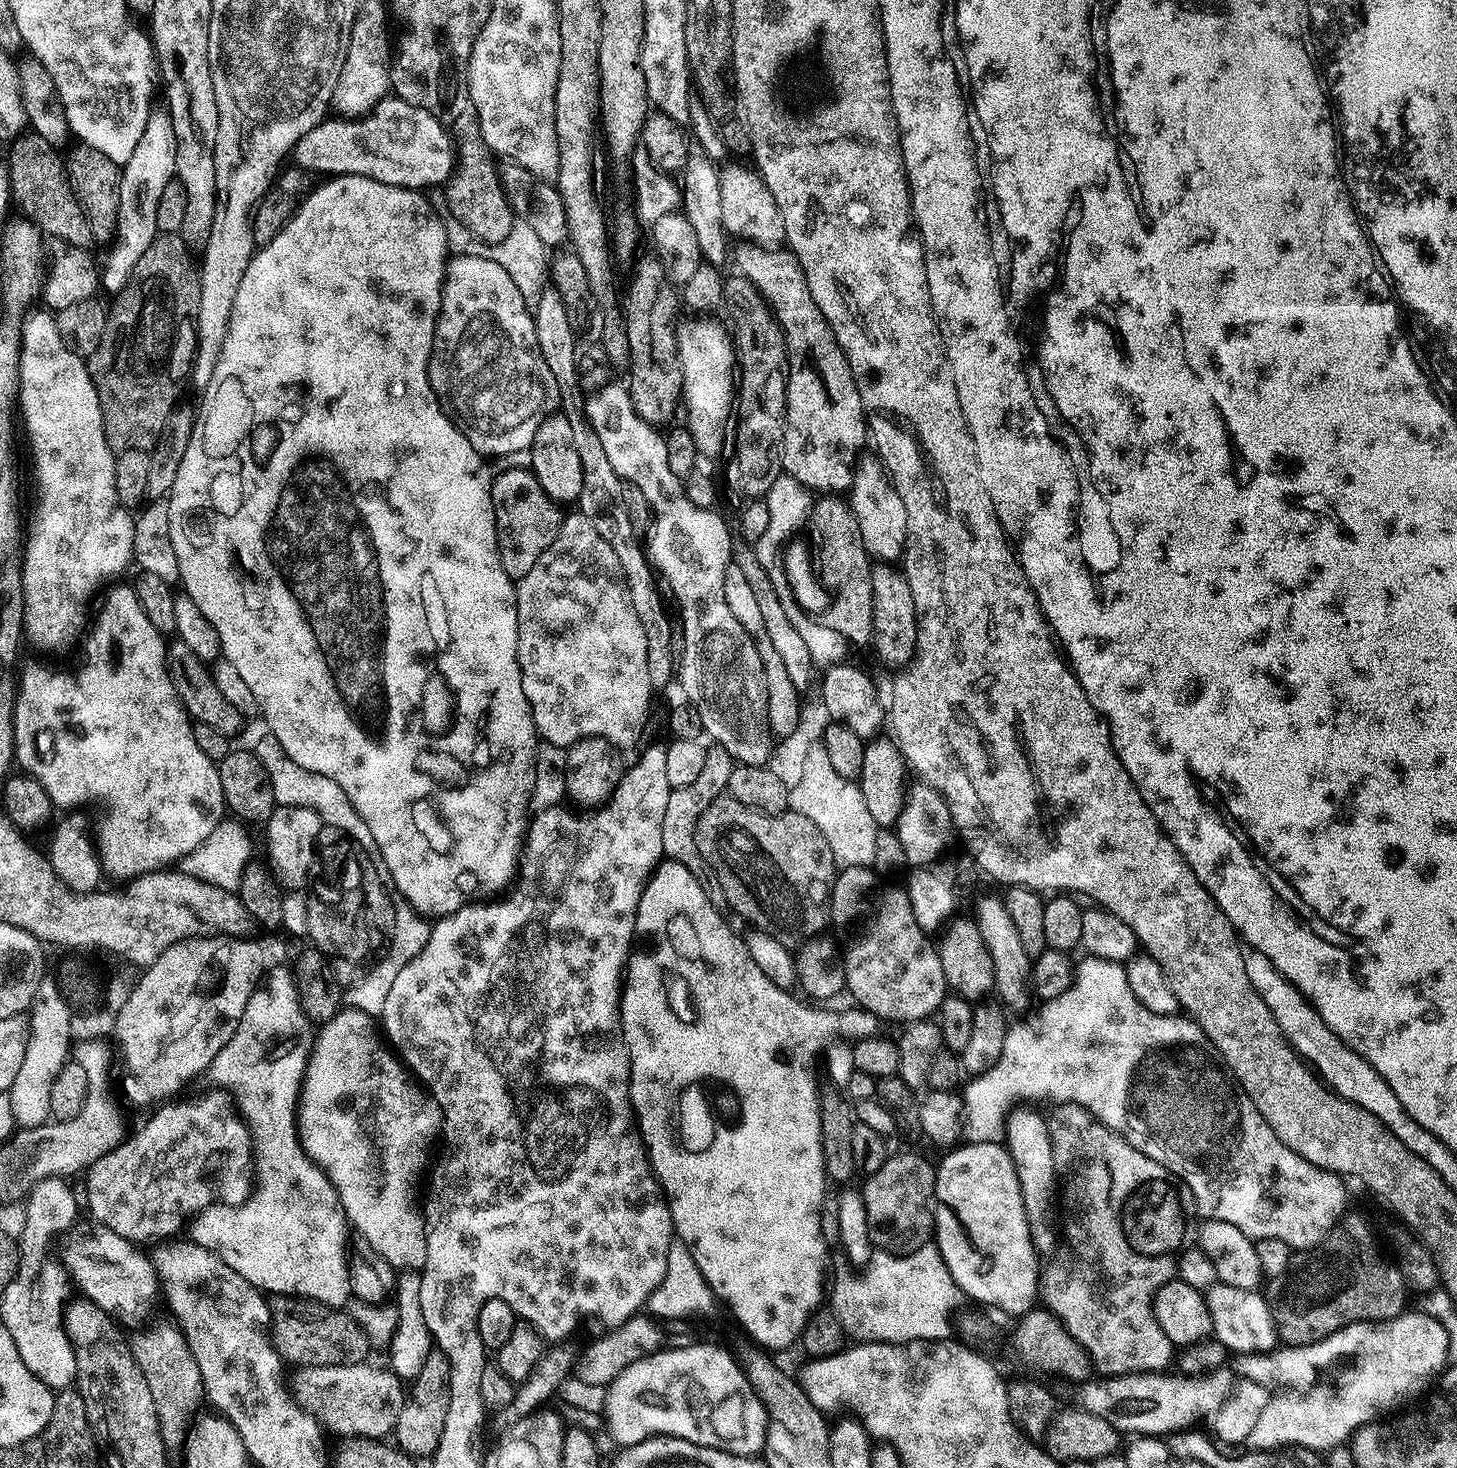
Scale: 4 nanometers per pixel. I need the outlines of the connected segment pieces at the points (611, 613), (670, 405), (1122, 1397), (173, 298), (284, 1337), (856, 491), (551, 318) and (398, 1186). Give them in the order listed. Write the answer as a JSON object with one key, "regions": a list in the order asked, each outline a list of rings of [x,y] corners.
{"regions":[[[[572,510],[569,516],[565,515],[560,522],[560,533],[554,538],[554,542],[534,562],[534,570],[526,574],[516,584],[516,609],[518,610],[518,666],[520,667],[520,678],[522,694],[528,703],[528,710],[532,715],[532,721],[536,727],[537,737],[545,744],[557,744],[562,749],[577,744],[580,740],[585,740],[588,736],[597,736],[603,740],[611,742],[613,749],[632,748],[640,740],[640,735],[644,732],[644,726],[648,722],[648,710],[652,706],[652,687],[654,681],[647,670],[647,648],[646,648],[646,630],[634,614],[632,602],[628,598],[627,591],[622,583],[621,577],[614,571],[616,568],[616,555],[614,550],[590,526],[590,518],[586,518],[579,510]]],[[[648,254],[640,261],[635,261],[636,269],[632,272],[632,285],[628,293],[622,296],[622,311],[626,321],[626,338],[630,342],[629,365],[626,369],[628,380],[626,387],[630,398],[634,402],[634,410],[650,425],[661,426],[676,412],[676,404],[682,400],[682,385],[684,379],[680,373],[680,357],[678,355],[678,331],[672,323],[676,320],[676,306],[678,308],[678,296],[670,283],[664,268],[655,255]]],[[[1141,1373],[1131,1376],[1089,1379],[1083,1385],[1079,1402],[1090,1414],[1104,1418],[1121,1433],[1134,1432],[1141,1437],[1161,1437],[1185,1429],[1192,1422],[1189,1379],[1180,1374]]],[[[179,234],[157,235],[146,254],[138,258],[138,266],[134,266],[128,285],[117,297],[118,308],[112,312],[98,350],[87,357],[88,373],[92,375],[102,410],[106,442],[114,454],[128,450],[150,453],[164,430],[169,427],[168,419],[180,396],[180,383],[183,385],[189,374],[189,369],[182,366],[181,359],[176,360],[176,356],[196,351],[200,269],[197,261],[192,261],[192,256],[193,253],[184,245]]],[[[276,1296],[271,1301],[272,1323],[270,1335],[276,1353],[285,1365],[314,1368],[316,1366],[338,1366],[358,1364],[369,1359],[368,1335],[350,1318],[347,1311],[328,1308],[311,1300],[294,1296]]],[[[861,451],[852,478],[851,496],[850,507],[852,513],[856,515],[858,530],[862,534],[862,546],[868,552],[869,557],[876,562],[899,561],[908,543],[906,506],[902,506],[902,498],[898,498],[883,464],[880,463],[880,457],[875,451]]],[[[545,285],[538,295],[533,310],[533,341],[541,360],[551,376],[556,379],[556,386],[562,400],[561,408],[568,420],[585,420],[583,416],[585,395],[582,389],[580,371],[575,364],[575,350],[578,345],[570,324],[569,307],[554,285]]],[[[340,1010],[337,1011],[336,1015],[332,1017],[331,1020],[327,1021],[323,1025],[324,1028],[319,1029],[318,1035],[315,1037],[314,1043],[312,1045],[312,1052],[308,1056],[308,1065],[306,1066],[306,1070],[304,1071],[304,1083],[300,1085],[300,1099],[298,1101],[298,1131],[300,1133],[300,1145],[304,1147],[304,1153],[319,1166],[319,1168],[328,1175],[330,1178],[330,1182],[334,1186],[334,1190],[338,1194],[338,1198],[340,1199],[340,1204],[344,1208],[344,1218],[345,1221],[349,1225],[352,1224],[354,1227],[354,1232],[358,1235],[364,1235],[367,1242],[370,1242],[371,1246],[389,1263],[389,1266],[394,1268],[395,1270],[399,1270],[400,1272],[420,1272],[426,1266],[426,1238],[424,1237],[424,1217],[422,1215],[421,1209],[418,1207],[418,1192],[416,1196],[416,1183],[421,1180],[425,1175],[426,1169],[429,1167],[430,1159],[428,1160],[428,1147],[431,1146],[432,1143],[437,1143],[438,1137],[442,1132],[442,1113],[440,1107],[438,1106],[438,1102],[435,1098],[432,1097],[413,1077],[410,1075],[407,1067],[397,1057],[394,1055],[393,1049],[389,1047],[387,1043],[382,1039],[381,1033],[378,1031],[377,1025],[376,1028],[374,1025],[373,1017],[368,1016],[365,1012],[357,1012],[355,1010]]]]}

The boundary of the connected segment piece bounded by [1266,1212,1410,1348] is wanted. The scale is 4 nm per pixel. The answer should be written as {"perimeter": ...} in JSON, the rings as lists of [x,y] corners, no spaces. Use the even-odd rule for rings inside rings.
{"perimeter":[[[1356,1212],[1341,1215],[1340,1221],[1326,1233],[1326,1240],[1340,1245],[1337,1248],[1309,1247],[1301,1255],[1305,1256],[1300,1265],[1298,1260],[1291,1270],[1267,1281],[1268,1309],[1281,1345],[1306,1346],[1359,1320],[1393,1320],[1406,1311],[1404,1303],[1410,1297],[1409,1285],[1399,1267],[1380,1253],[1366,1217]],[[1338,1282],[1342,1282],[1342,1294],[1338,1294]]]}

